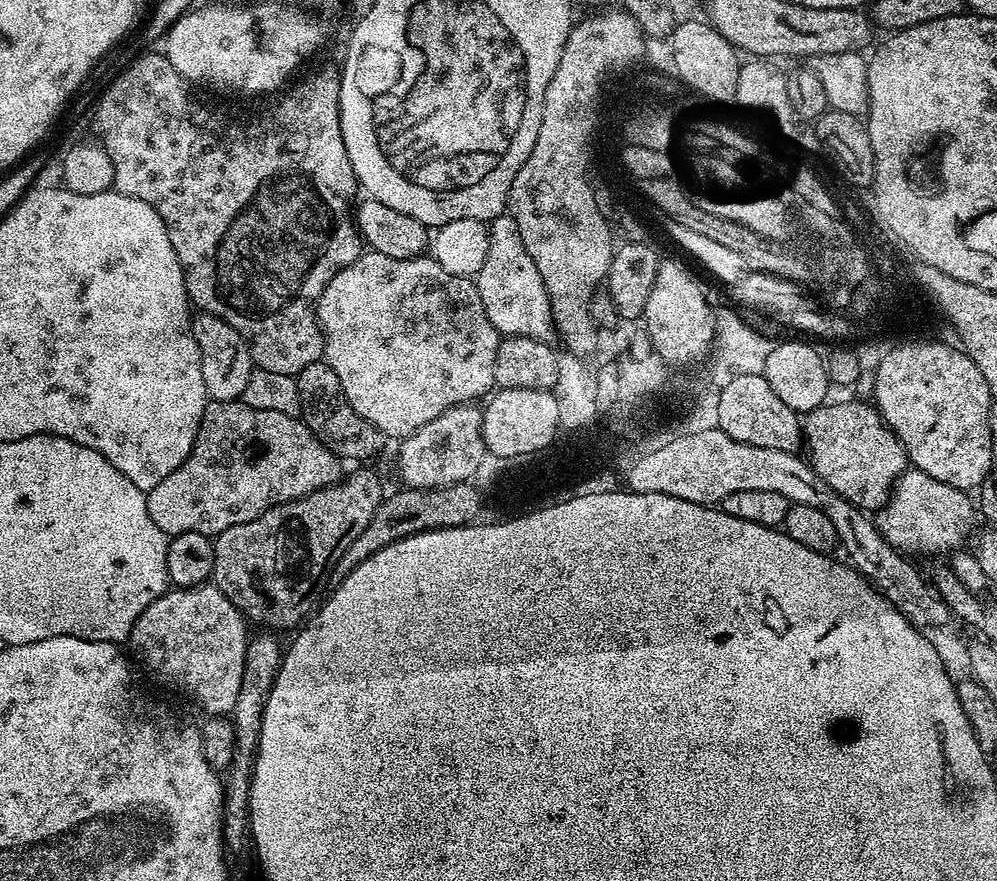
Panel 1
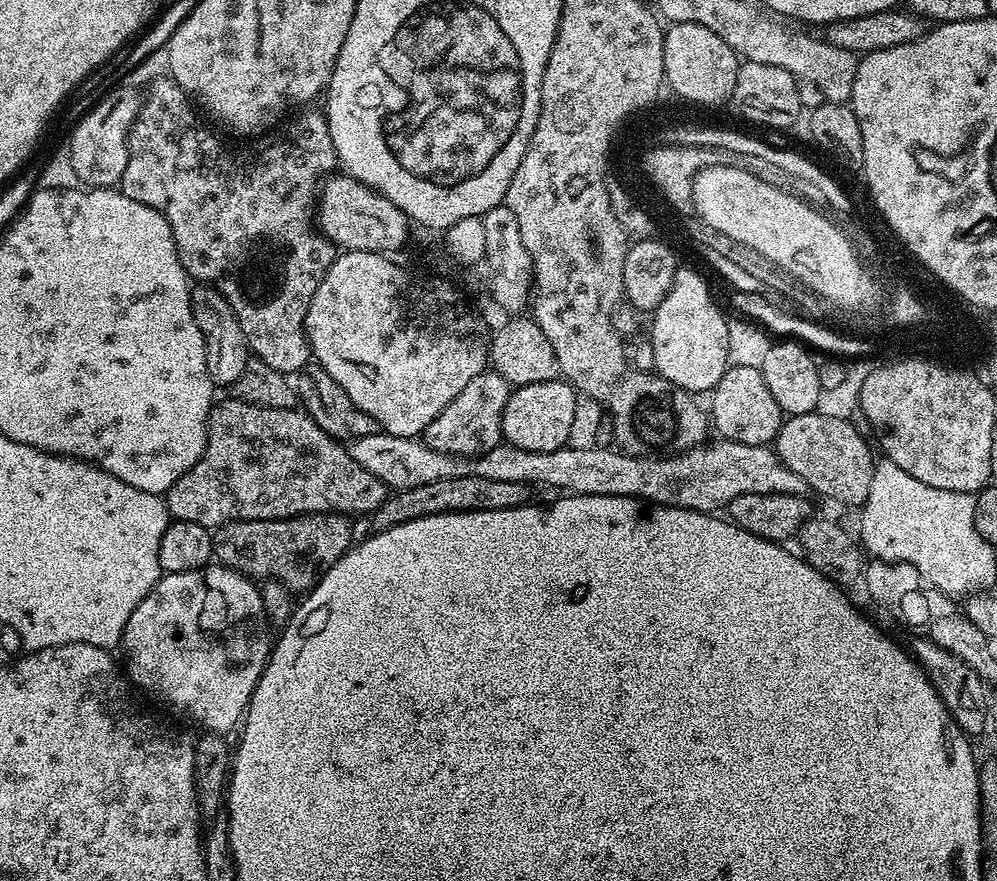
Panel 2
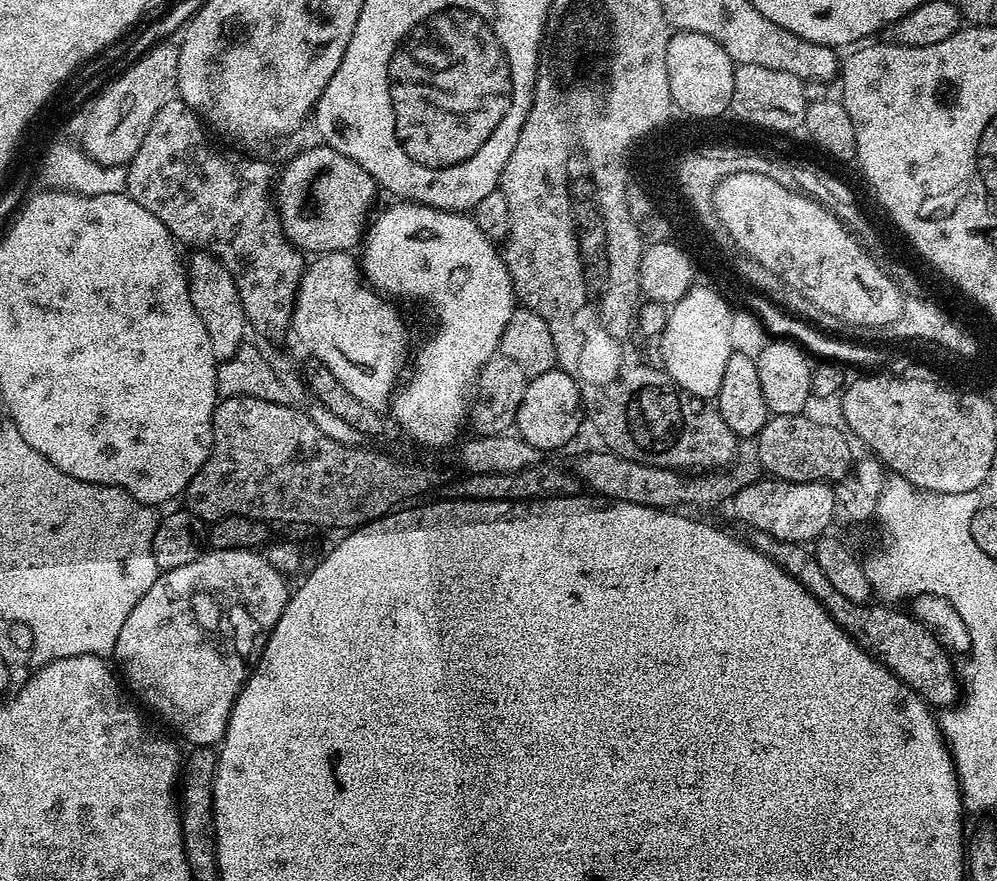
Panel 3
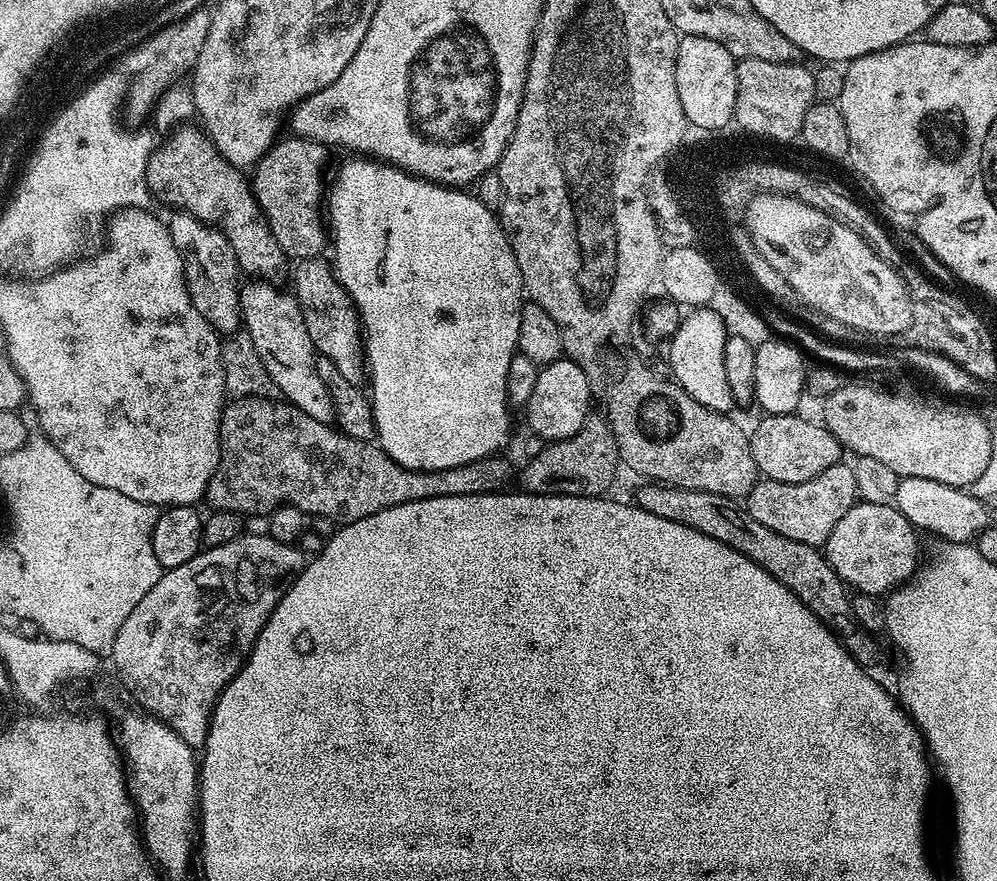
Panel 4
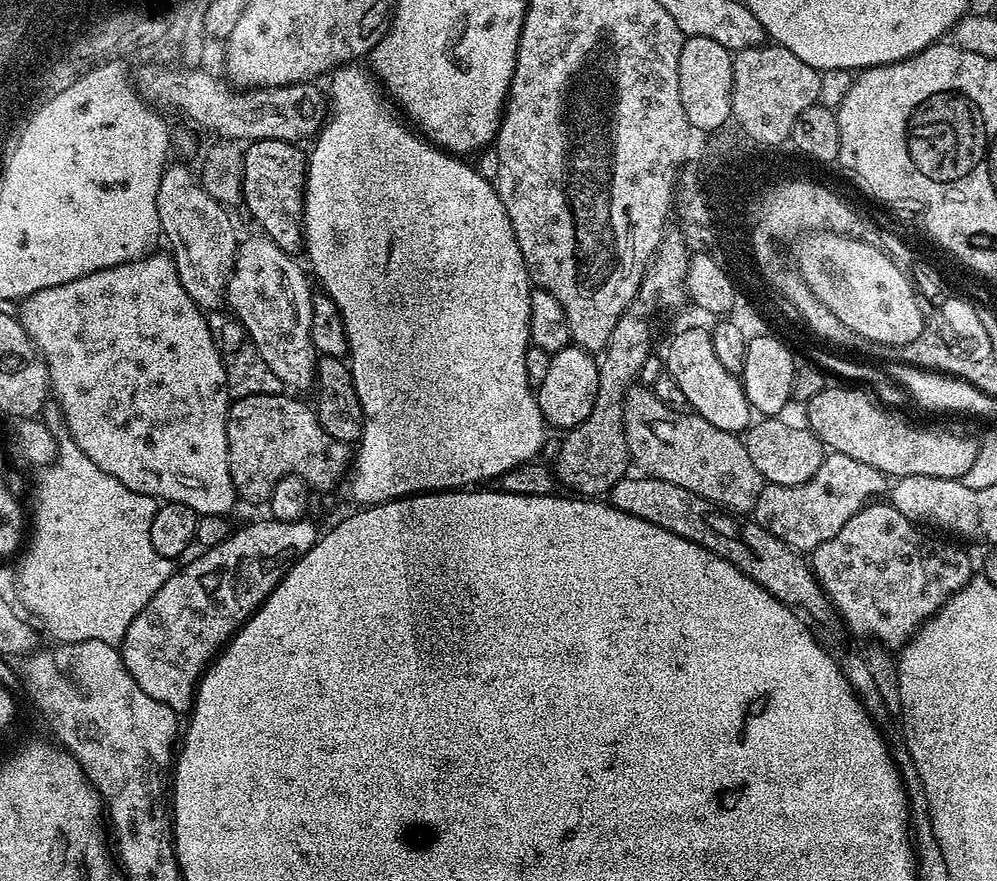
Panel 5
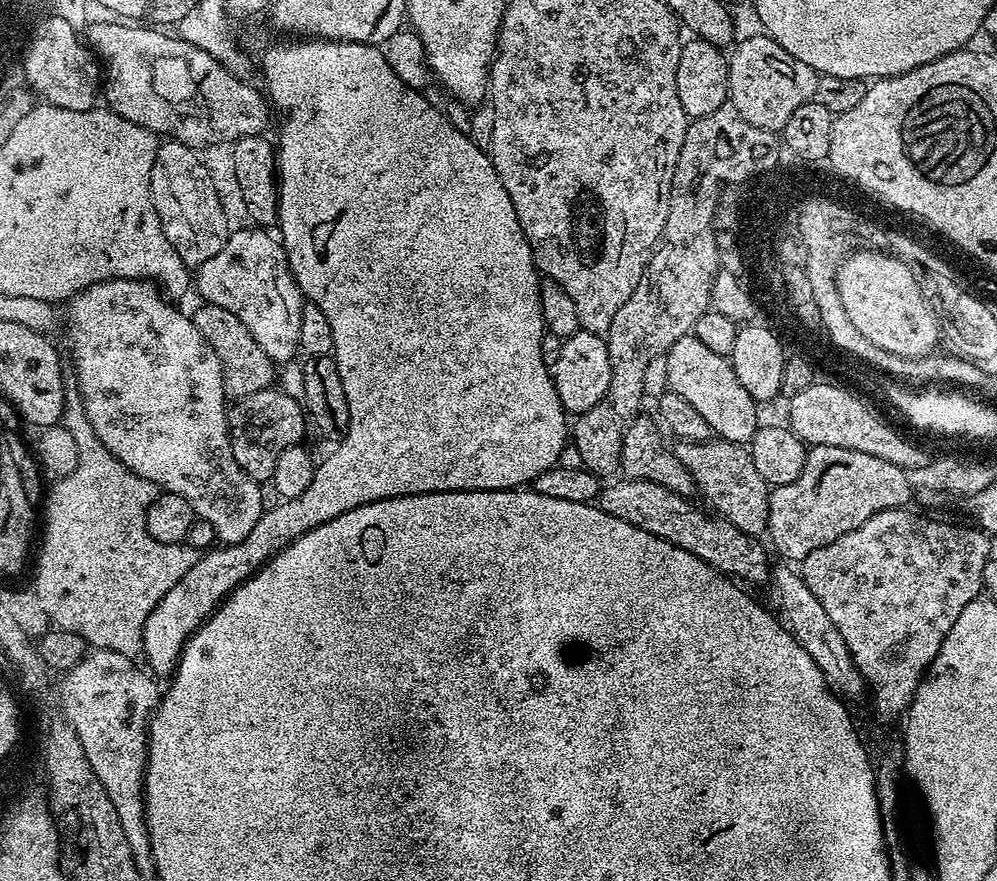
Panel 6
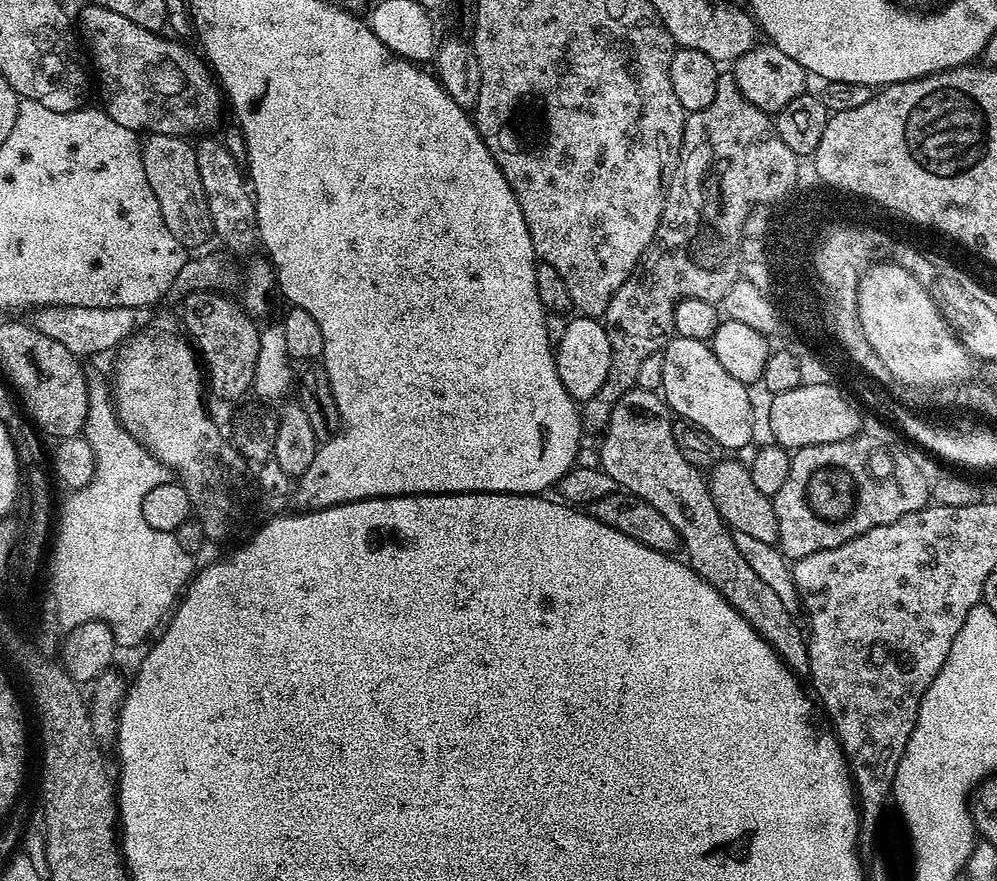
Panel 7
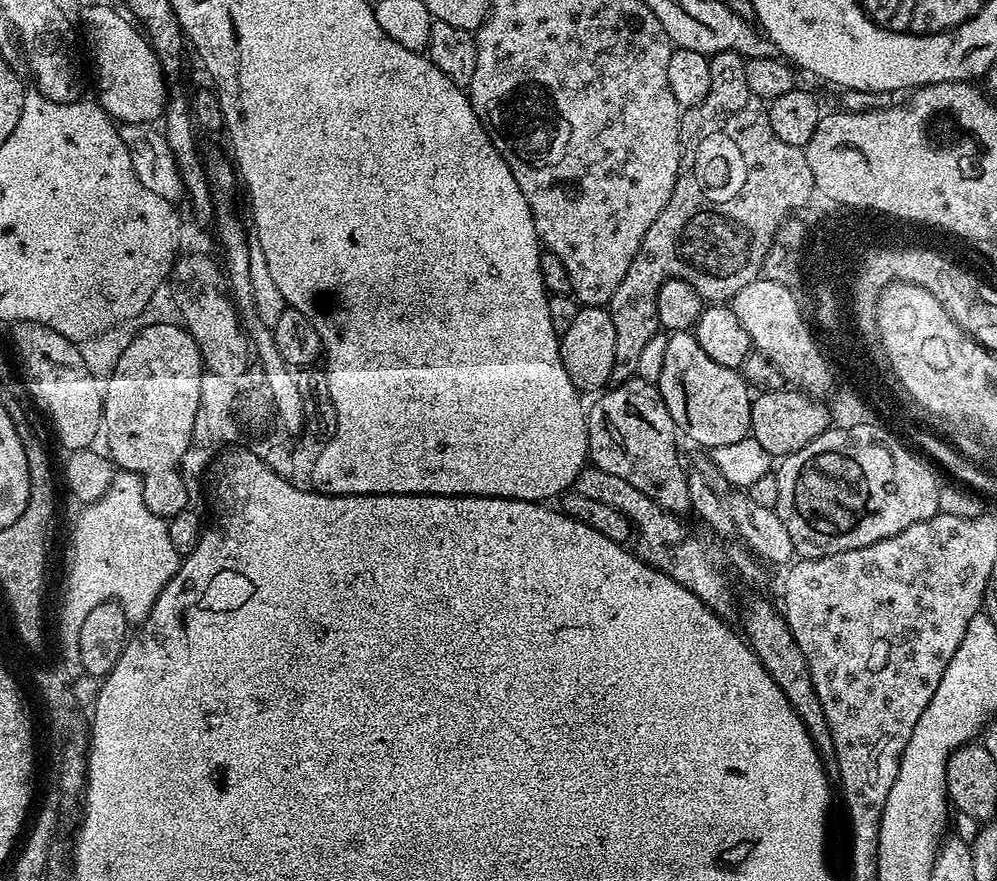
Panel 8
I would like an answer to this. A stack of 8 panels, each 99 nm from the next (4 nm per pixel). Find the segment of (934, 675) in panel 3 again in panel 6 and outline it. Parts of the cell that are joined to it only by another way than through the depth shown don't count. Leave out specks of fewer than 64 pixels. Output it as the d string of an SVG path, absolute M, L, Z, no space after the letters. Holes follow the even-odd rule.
M619 479L601 487L598 507L606 510L606 514L614 514L614 518L622 518L622 522L630 522L674 546L682 546L682 550L690 550L690 554L702 558L707 564L714 565L719 572L733 578L749 580L752 584L769 583L769 549L764 549L757 537L738 530L729 520L711 511L703 512L698 505L691 504L693 501L689 497L680 496L658 482Z

